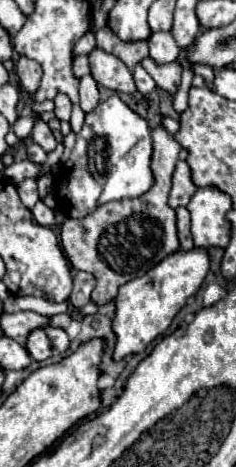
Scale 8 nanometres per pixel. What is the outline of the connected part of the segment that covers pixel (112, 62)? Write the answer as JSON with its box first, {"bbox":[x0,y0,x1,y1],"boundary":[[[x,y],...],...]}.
{"bbox":[90,48,136,94],"boundary":[[[94,48],[90,52],[90,70],[94,80],[110,90],[128,92],[128,94],[136,92],[136,84],[130,68],[124,62],[120,62],[120,58],[116,58],[114,54]]]}

